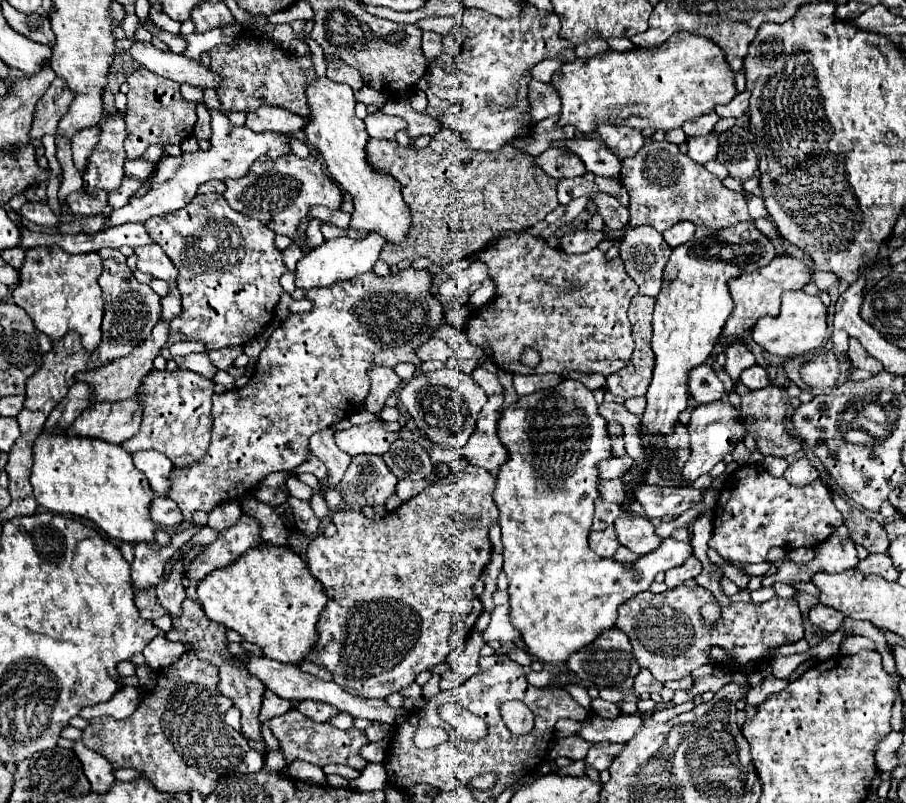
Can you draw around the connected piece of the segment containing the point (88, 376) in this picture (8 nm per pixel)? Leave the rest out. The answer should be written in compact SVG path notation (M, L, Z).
M159 321L155 327L153 327L153 333L149 339L145 339L141 345L137 345L129 355L121 357L121 359L115 359L111 361L109 365L101 367L101 369L95 369L95 371L85 371L85 373L79 373L75 377L75 383L89 383L89 387L93 387L95 391L95 401L93 405L99 401L121 401L121 399L129 399L135 395L137 387L141 385L141 379L153 369L153 359L159 355L161 347L167 343L167 327L169 323L165 321Z

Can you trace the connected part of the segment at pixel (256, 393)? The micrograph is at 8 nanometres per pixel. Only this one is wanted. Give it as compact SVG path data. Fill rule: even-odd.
M409 267L389 277L377 277L369 271L333 287L307 291L315 309L291 315L271 333L267 347L257 359L251 381L241 389L213 395L211 445L201 463L171 471L171 491L167 497L177 501L183 511L183 521L191 521L195 509L211 511L221 501L235 501L245 493L253 493L257 483L269 473L293 471L311 455L309 437L313 433L363 411L363 401L369 395L369 365L381 363L395 367L399 361L417 359L415 349L425 343L431 337L431 329L441 323L443 307L431 295L429 287L431 275L425 269L417 271Z

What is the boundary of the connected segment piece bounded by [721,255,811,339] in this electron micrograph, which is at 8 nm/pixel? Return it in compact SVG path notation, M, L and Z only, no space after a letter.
M775 257L767 267L761 267L753 273L745 273L741 277L735 277L729 281L729 293L735 303L725 327L723 327L723 337L725 339L745 339L755 321L763 315L779 315L779 305L781 305L781 293L785 289L797 291L811 279L811 269L797 257Z

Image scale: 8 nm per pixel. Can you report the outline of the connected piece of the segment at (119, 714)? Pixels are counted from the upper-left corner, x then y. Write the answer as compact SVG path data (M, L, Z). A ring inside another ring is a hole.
M123 687L121 691L117 691L117 695L113 695L111 701L85 707L79 715L87 719L101 716L111 716L117 720L127 719L139 707L141 699L143 699L143 691L139 687Z

